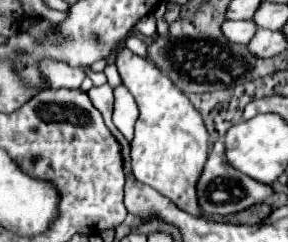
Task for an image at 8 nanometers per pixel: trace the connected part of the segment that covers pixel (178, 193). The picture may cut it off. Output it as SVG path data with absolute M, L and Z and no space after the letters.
M127 47L117 49L117 69L123 85L135 97L139 119L135 123L135 139L131 141L131 165L137 181L153 187L179 209L199 217L197 205L197 177L205 167L209 155L209 131L201 113L193 107L189 97L163 75L151 61L131 53Z

